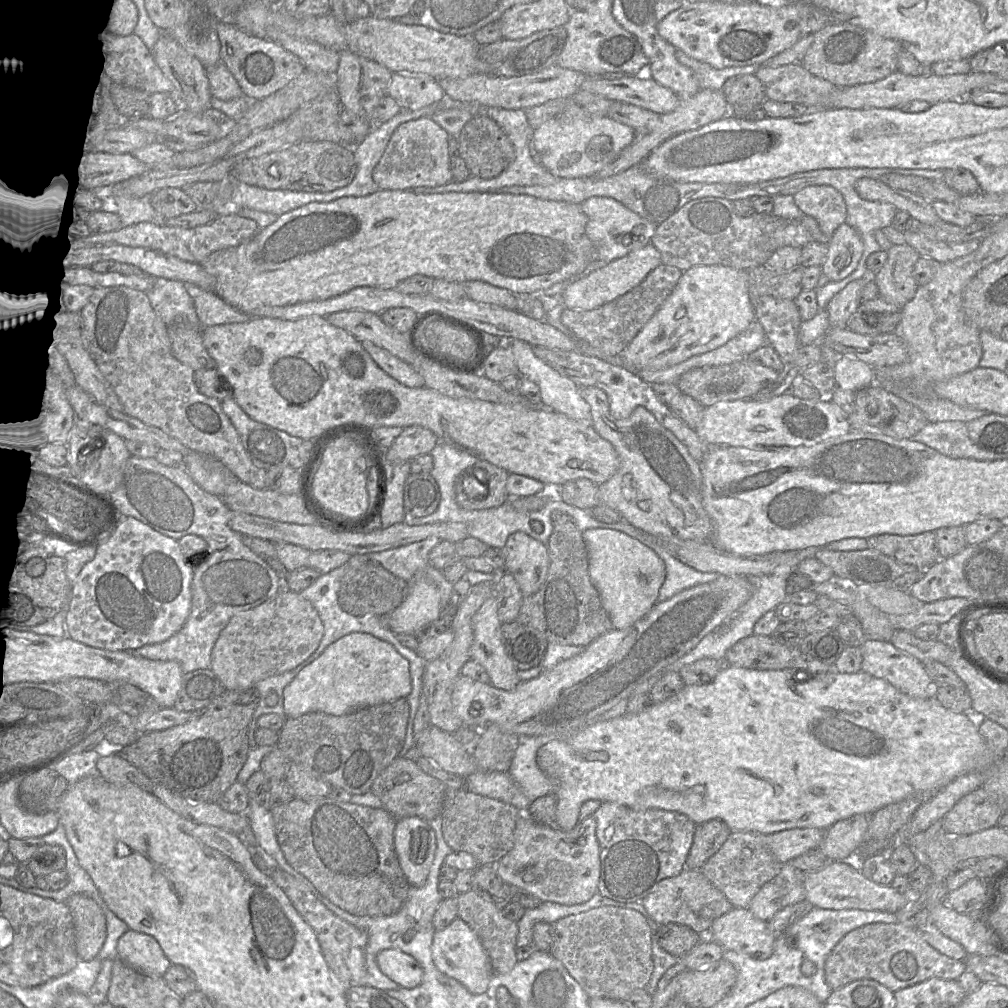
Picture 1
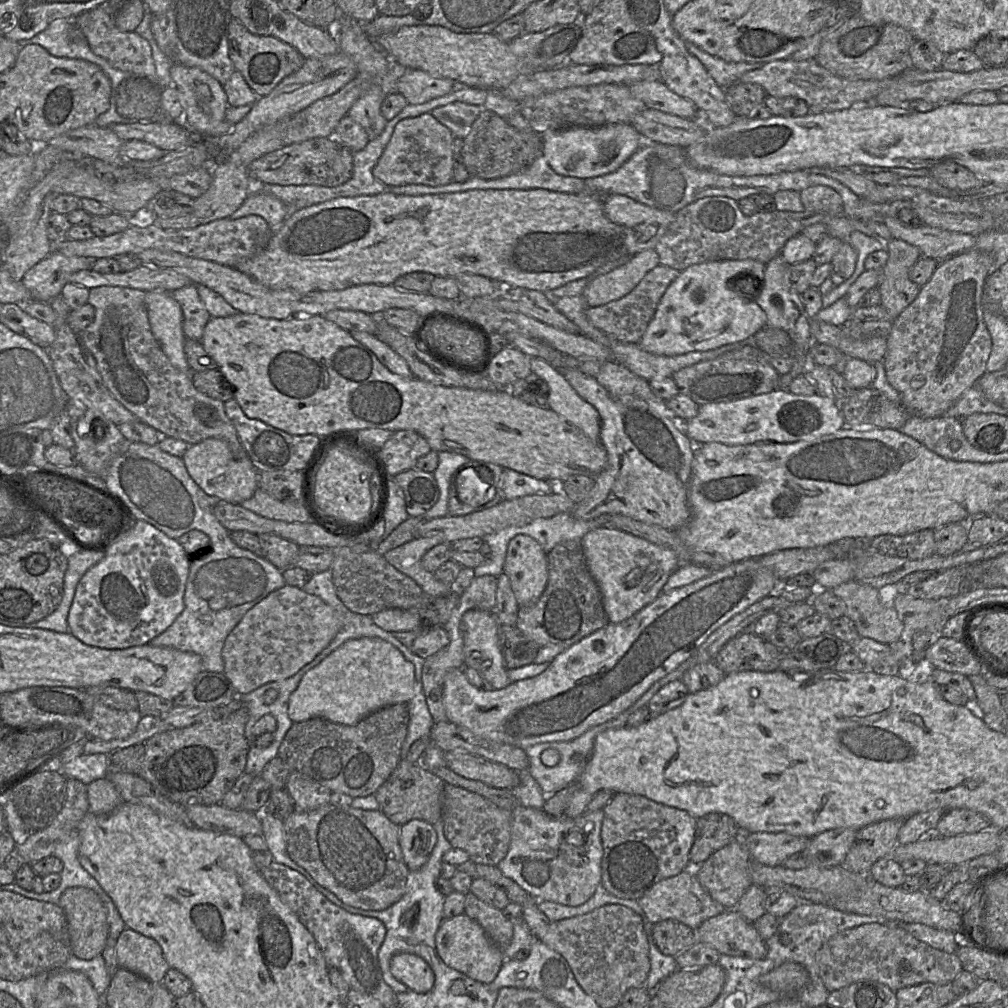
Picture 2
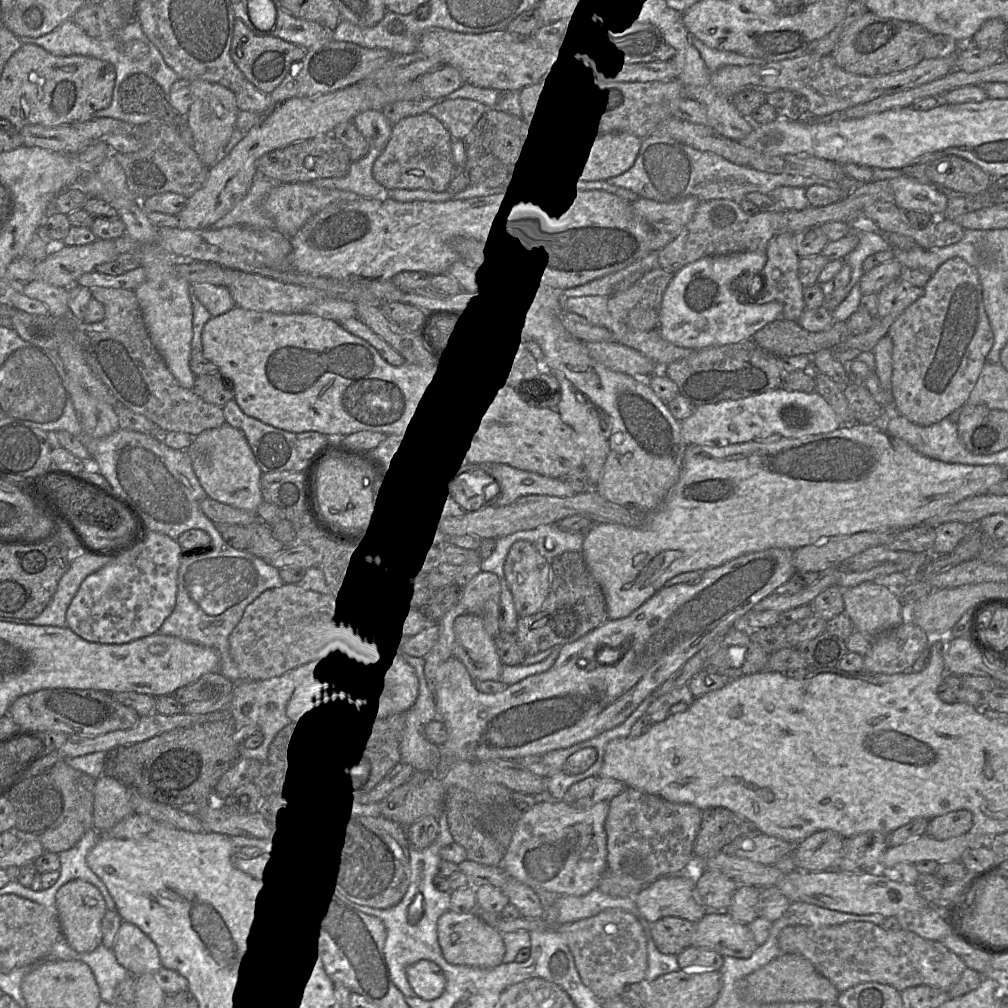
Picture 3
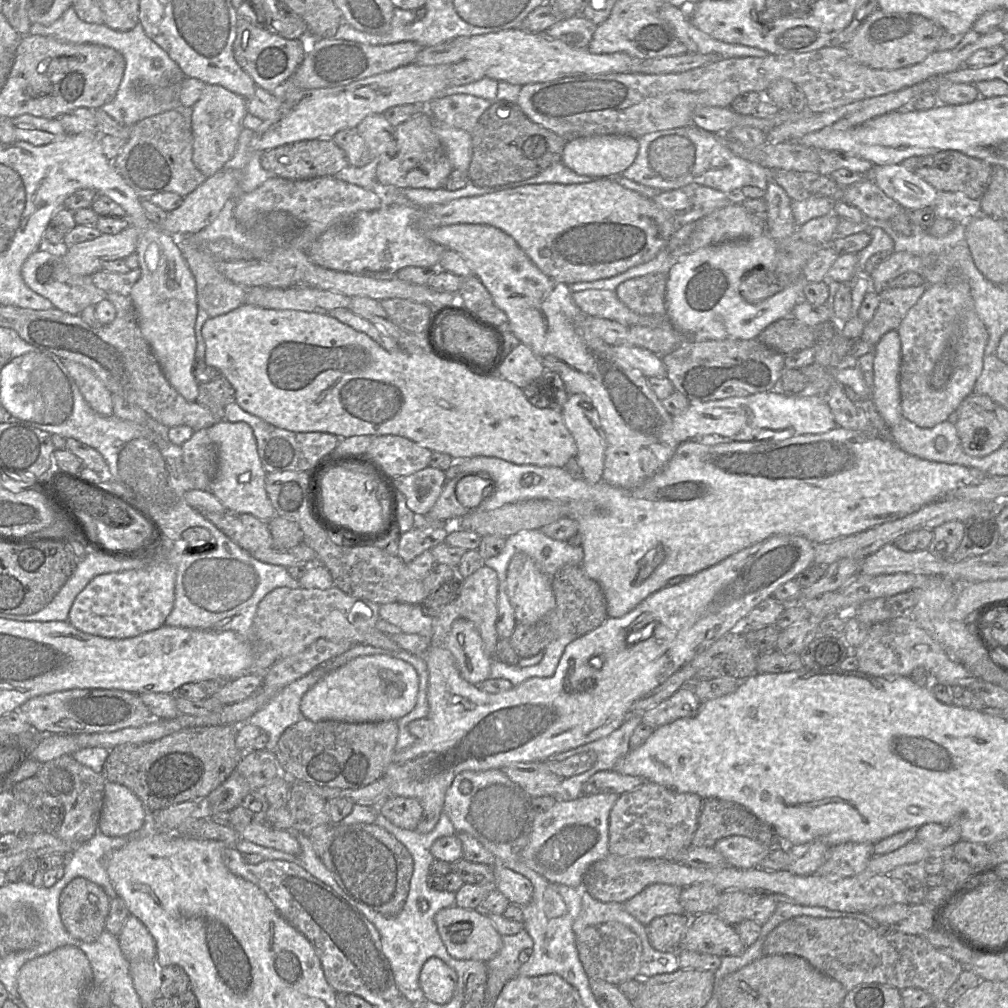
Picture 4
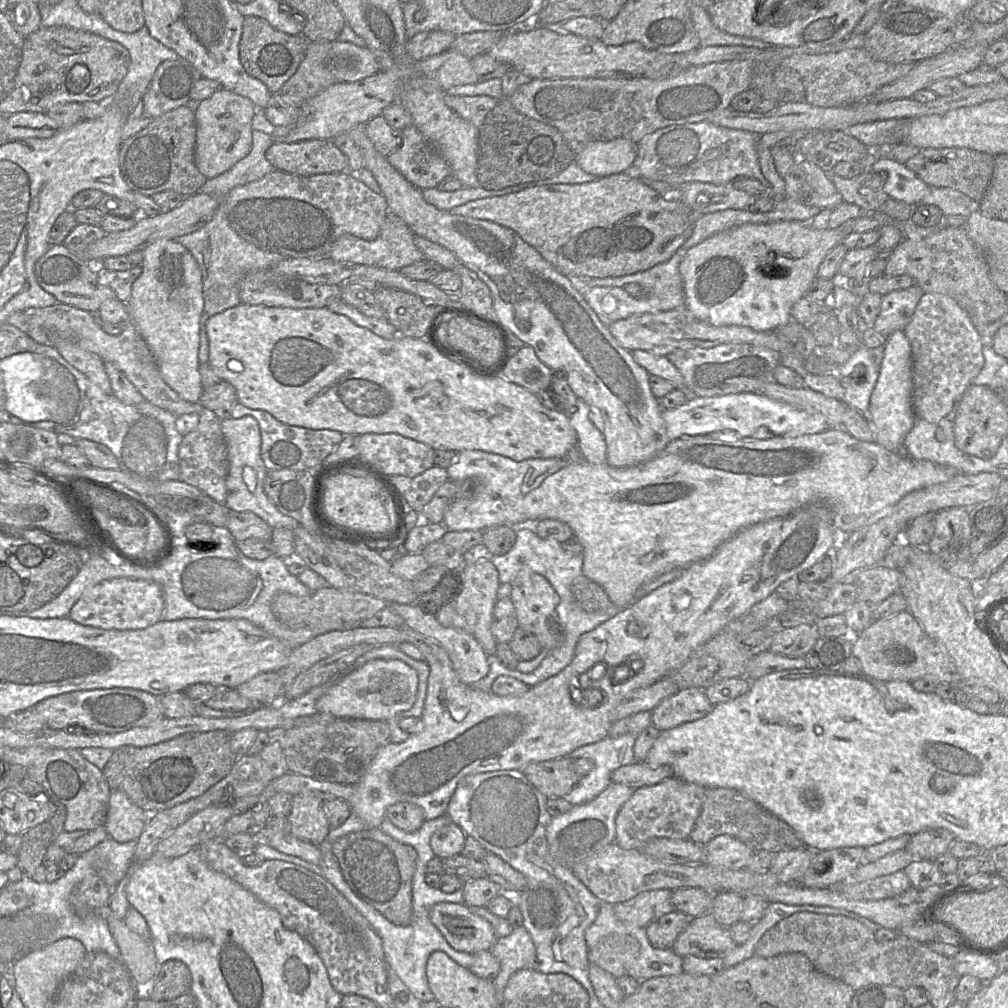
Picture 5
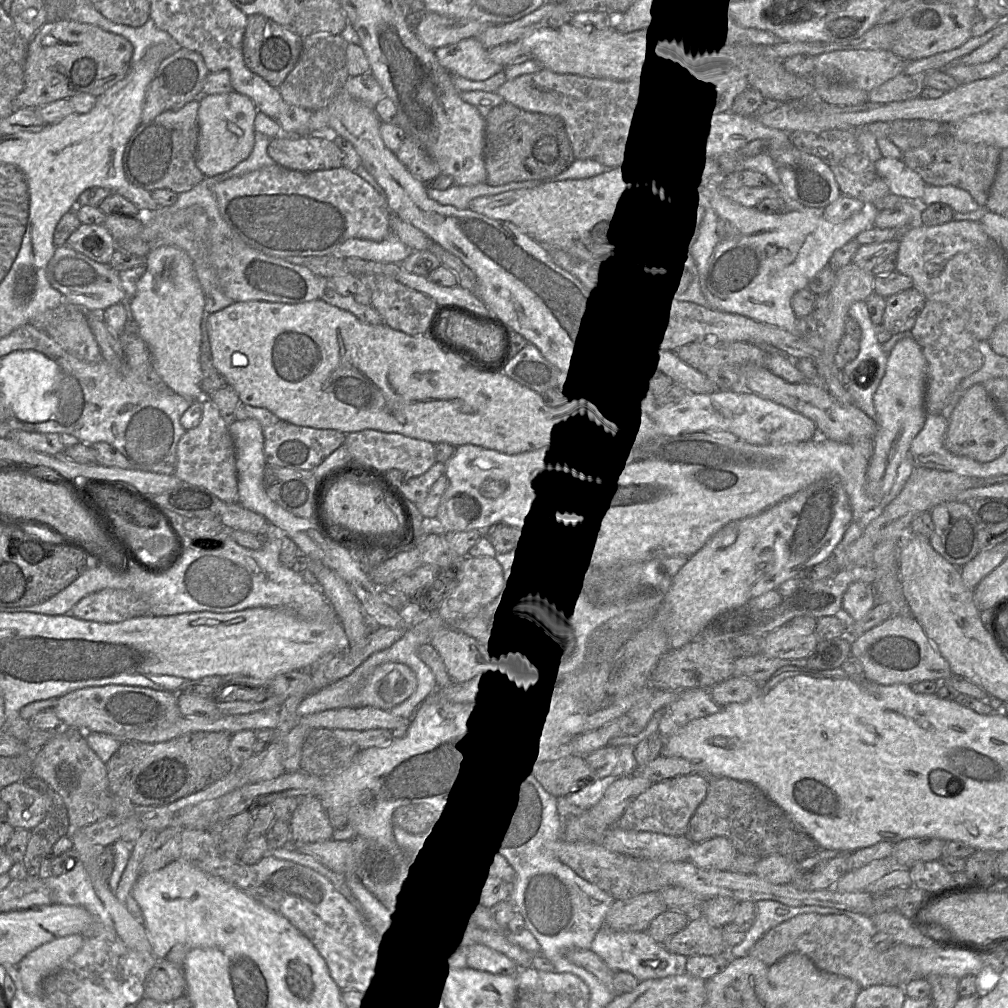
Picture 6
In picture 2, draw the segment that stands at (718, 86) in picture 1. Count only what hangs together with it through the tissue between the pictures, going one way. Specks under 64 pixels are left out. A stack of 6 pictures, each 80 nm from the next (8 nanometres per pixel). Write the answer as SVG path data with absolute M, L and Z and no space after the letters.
M687 43L688 51L696 56L705 66L709 75L721 88L728 88L748 71L760 68L766 63L727 62L721 58L710 55L694 44Z

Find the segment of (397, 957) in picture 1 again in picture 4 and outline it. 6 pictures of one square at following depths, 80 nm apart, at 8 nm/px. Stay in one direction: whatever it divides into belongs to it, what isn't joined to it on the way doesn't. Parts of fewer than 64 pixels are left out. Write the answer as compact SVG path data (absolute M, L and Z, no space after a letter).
M431 957L424 963L419 984L428 1001L448 1003L454 995L456 983L456 972L441 959Z

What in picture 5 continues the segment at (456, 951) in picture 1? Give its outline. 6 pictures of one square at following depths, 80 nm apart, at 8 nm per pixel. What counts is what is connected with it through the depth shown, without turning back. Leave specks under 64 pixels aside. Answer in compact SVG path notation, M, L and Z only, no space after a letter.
M441 902L429 911L431 922L449 945L460 952L488 951L498 937L491 924L470 911L466 904Z

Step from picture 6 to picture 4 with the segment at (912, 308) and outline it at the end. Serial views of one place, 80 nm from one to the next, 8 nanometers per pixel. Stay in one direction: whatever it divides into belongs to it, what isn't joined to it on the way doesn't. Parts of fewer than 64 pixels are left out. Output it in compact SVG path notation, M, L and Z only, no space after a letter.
M927 284L918 287L884 288L879 293L879 306L873 319L866 323L861 340L876 345L888 332L897 330L908 311L927 290Z

